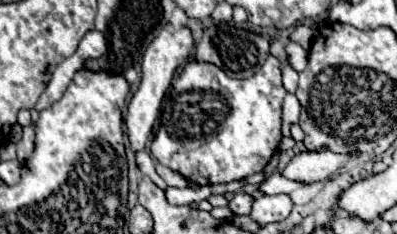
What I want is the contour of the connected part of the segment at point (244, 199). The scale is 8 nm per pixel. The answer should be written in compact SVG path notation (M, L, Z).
M237 193L229 203L229 207L235 215L249 215L251 205L253 205L253 197L249 193Z

